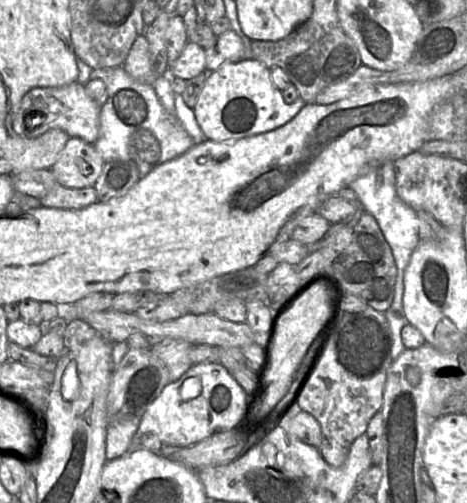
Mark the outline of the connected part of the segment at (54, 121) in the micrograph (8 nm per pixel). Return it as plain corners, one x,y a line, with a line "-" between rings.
74,82
60,87
33,88
24,95
21,109
26,114
24,120
27,115
32,113
42,115
42,123
34,129
30,130
30,126
29,130
25,129
24,125
20,135
27,139
40,137
50,129
61,129
70,138
78,137
89,144
94,144
98,139
101,106
86,94
83,84

